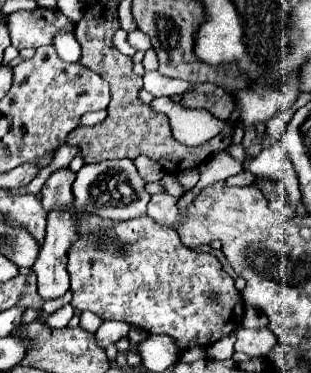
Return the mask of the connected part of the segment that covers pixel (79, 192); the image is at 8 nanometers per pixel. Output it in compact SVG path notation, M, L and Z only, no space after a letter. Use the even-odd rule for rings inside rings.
M116 159L116 161L104 161L104 163L94 163L94 165L84 165L74 181L74 205L82 207L86 211L92 211L104 219L114 219L114 221L124 221L124 219L134 219L138 215L146 213L146 205L150 201L150 195L144 189L146 181L138 175L134 163L130 159ZM126 181L132 185L134 195L124 197L118 191L118 185Z

